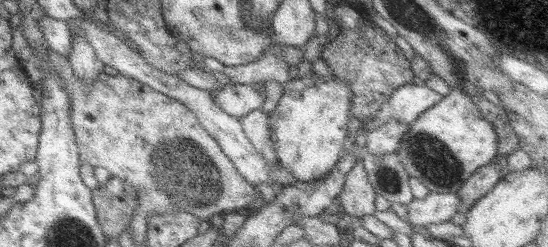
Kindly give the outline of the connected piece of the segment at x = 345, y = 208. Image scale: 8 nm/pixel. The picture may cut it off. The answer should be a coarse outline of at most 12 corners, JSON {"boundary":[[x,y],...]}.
{"boundary":[[361,158],[345,173],[336,199],[340,215],[374,214],[376,194]]}

